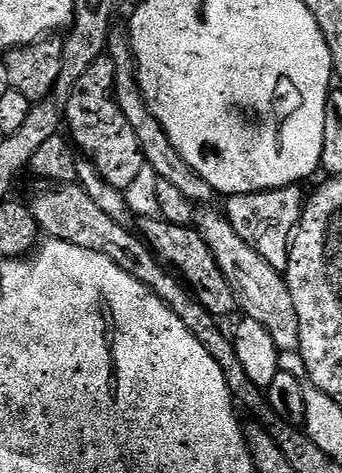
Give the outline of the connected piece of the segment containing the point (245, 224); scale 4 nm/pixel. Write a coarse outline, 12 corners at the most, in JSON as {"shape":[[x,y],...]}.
{"shape":[[301,186],[231,195],[227,221],[285,272]]}

